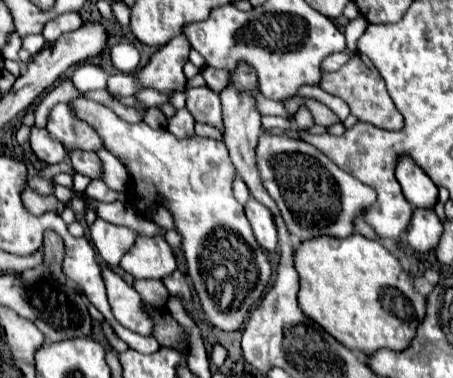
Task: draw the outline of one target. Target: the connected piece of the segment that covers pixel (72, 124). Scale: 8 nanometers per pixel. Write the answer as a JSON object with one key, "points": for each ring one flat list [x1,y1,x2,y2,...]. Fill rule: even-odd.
{"points":[[70,104,54,106,50,112,46,128,52,132,52,136,56,136,56,140,60,140,64,144,66,150,98,152,100,148,104,148,98,132,88,122,80,120,72,112]]}

